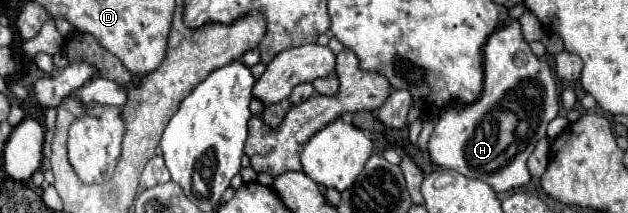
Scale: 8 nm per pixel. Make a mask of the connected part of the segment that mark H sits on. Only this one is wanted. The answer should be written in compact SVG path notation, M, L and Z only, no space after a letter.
M516 20L498 28L484 46L484 92L468 106L448 106L436 120L430 136L430 160L452 168L466 178L486 182L496 194L510 192L530 182L526 166L536 142L546 136L546 126L558 116L560 102L550 66L536 58L524 42Z

